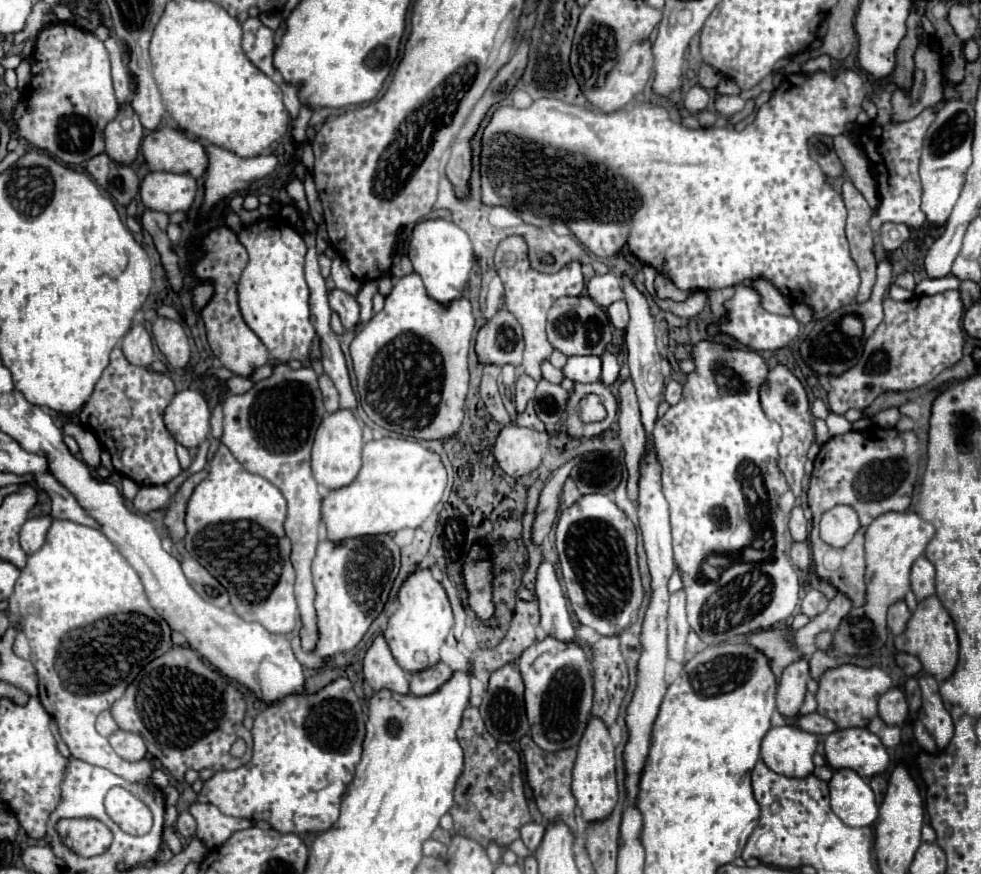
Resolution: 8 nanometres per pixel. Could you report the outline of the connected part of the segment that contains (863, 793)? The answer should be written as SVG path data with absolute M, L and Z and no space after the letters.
M838 769L828 783L832 811L850 827L868 827L878 819L870 785L852 769Z

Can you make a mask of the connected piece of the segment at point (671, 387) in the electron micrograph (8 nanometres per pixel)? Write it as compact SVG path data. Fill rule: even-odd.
M670 381L666 385L666 393L664 393L664 399L670 403L670 405L676 405L680 401L680 395L682 395L682 385L676 383L676 381Z

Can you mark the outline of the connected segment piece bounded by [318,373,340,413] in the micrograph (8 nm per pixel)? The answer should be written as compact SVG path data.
M322 373L322 375L318 377L318 383L320 383L320 391L322 391L322 397L324 397L324 407L326 407L326 411L328 411L328 413L334 413L340 405L338 405L338 391L336 391L332 379L330 379L326 373Z

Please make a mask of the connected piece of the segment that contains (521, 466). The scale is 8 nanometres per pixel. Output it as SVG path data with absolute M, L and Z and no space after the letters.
M506 425L494 445L494 457L500 469L510 477L522 477L538 469L548 445L548 435L536 429Z

